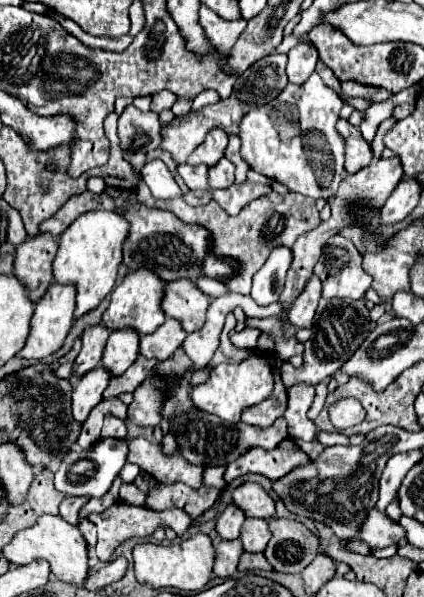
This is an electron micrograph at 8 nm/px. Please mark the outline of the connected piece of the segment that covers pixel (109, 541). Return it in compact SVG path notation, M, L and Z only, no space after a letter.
M123 501L113 503L103 513L91 513L91 515L87 515L87 519L97 527L97 533L99 533L99 541L97 541L97 547L95 547L99 561L109 561L113 551L129 537L149 537L159 527L171 527L180 537L192 522L191 517L181 509L171 508L157 512L145 509L145 507L133 507L133 505L127 505Z

